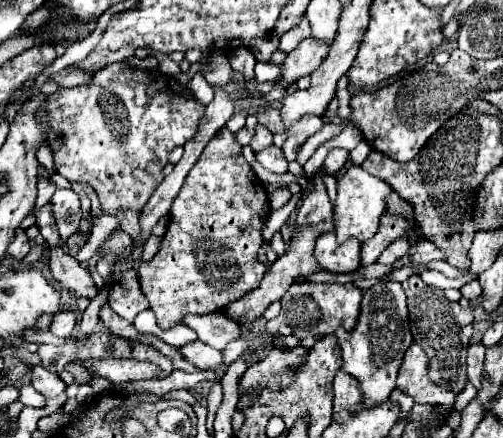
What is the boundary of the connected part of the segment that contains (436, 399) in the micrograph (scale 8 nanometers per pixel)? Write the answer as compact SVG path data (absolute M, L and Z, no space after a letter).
M416 343L410 345L404 355L396 387L402 393L410 395L414 403L444 405L444 407L454 405L452 391L444 391L434 383L428 383L428 357L424 357L424 351L420 351Z

